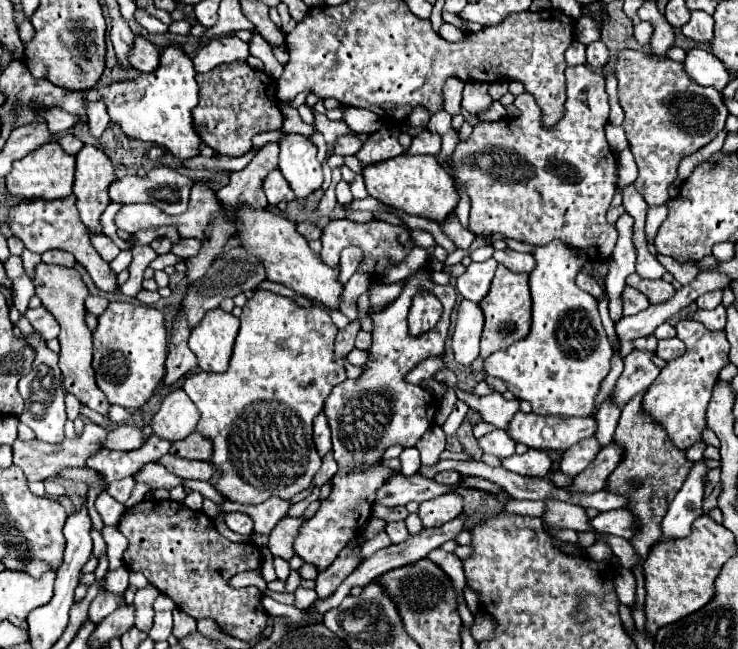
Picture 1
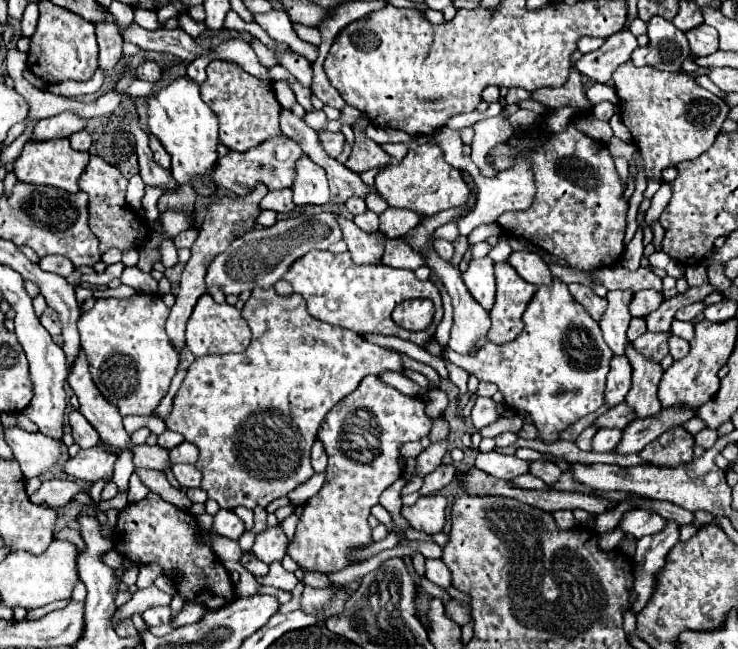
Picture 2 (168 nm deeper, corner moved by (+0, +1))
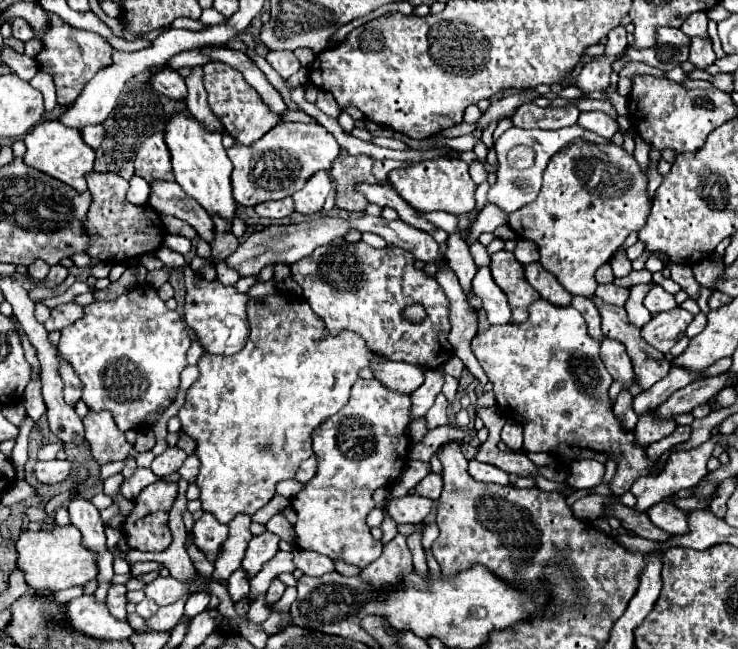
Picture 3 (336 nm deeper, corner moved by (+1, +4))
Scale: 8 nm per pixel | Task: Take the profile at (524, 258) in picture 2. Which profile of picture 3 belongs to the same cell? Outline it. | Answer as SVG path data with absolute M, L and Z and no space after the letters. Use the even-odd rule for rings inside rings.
M539 262L525 266L525 278L541 294L543 300L547 300L555 306L569 306L571 304L573 296L567 294L567 290L563 290L563 286L559 286L559 280L555 280L553 274L549 274Z

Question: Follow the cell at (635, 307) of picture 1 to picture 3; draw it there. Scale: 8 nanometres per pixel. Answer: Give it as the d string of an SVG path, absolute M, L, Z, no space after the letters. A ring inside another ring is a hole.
M655 284L651 288L651 292L645 296L645 308L651 312L651 314L659 314L659 312L667 312L671 308L675 308L677 302L675 302L675 296L665 292L659 284Z

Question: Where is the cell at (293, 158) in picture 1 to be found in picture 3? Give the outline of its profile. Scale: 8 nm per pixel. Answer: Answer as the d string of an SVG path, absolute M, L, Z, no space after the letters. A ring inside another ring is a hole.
M317 172L315 176L311 176L307 180L307 184L303 186L303 190L299 190L299 192L293 194L295 212L305 214L305 216L321 212L329 190L331 190L331 182L327 178L327 172Z

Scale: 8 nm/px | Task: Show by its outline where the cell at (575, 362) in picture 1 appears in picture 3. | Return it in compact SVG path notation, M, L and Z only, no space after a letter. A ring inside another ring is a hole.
M545 300L533 302L529 306L529 318L527 318L527 322L521 322L521 324L503 324L503 326L489 326L487 332L477 334L471 340L471 350L473 350L475 358L479 360L483 372L487 374L489 382L493 382L493 394L495 394L499 412L503 412L503 416L507 420L513 420L513 422L517 422L517 424L523 426L523 430L525 430L525 450L529 450L529 452L547 452L547 454L555 456L561 464L571 464L575 460L585 460L585 458L591 458L591 460L595 458L601 464L605 464L607 460L615 460L617 462L617 472L615 472L613 480L609 482L609 490L611 490L611 494L617 494L617 496L625 494L637 478L649 476L653 472L653 468L657 468L659 462L655 462L655 460L651 460L647 456L647 446L637 444L635 432L633 430L623 430L623 426L619 426L619 420L613 416L613 406L611 406L611 398L609 398L609 386L611 386L613 378L611 378L611 374L607 374L607 370L605 370L605 366L603 366L601 358L599 358L599 342L587 336L585 320L583 320L583 316L573 306L559 308L559 306L553 306L551 302L545 302Z

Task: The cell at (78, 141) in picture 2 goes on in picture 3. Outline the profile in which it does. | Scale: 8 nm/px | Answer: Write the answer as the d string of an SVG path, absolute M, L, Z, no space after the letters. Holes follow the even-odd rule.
M99 124L99 126L85 126L85 128L81 130L81 136L83 136L83 140L85 140L93 150L97 150L97 148L101 146L101 142L103 142L105 130L103 130L101 124Z

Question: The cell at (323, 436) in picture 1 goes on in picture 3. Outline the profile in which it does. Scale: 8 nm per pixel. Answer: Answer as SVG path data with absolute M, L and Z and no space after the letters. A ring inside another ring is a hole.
M311 456L309 460L305 460L305 462L299 466L299 470L295 472L295 480L301 482L301 484L305 484L305 482L309 482L309 480L315 476L315 470L317 470L317 458Z

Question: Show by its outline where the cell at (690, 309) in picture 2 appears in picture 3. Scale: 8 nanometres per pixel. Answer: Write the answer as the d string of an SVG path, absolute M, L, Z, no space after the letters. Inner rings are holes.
M677 306L669 312L661 312L653 316L651 322L641 328L641 336L651 346L667 354L685 336L685 330L691 320L693 320L693 314Z

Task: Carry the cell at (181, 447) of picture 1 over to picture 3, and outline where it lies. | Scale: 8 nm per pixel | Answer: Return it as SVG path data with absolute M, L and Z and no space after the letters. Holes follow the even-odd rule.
M167 448L161 456L157 456L157 458L153 460L151 470L153 470L153 474L157 474L159 478L165 478L165 476L177 472L185 458L187 458L187 454L185 454L183 450L179 450L179 448Z

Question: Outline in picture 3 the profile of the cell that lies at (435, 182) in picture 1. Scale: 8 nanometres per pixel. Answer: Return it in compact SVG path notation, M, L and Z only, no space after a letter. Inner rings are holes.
M435 158L427 162L411 164L403 170L393 170L389 182L399 192L399 196L409 202L419 212L443 210L449 214L467 214L475 208L475 182L469 176L469 166L463 160L455 158Z

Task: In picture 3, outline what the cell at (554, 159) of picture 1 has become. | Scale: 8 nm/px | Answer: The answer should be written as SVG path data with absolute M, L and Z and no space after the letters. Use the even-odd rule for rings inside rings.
M575 140L559 150L543 174L543 188L535 202L509 214L509 226L519 238L533 240L541 252L541 266L573 296L595 294L595 270L609 262L631 232L639 232L651 212L647 178L633 154L613 142L593 144Z

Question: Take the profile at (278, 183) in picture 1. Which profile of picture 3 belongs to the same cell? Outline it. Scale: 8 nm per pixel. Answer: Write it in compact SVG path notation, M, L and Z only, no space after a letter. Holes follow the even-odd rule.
M283 198L277 202L263 202L259 206L255 206L255 212L263 218L271 218L271 220L279 220L279 218L287 218L289 214L295 212L293 208L293 198Z

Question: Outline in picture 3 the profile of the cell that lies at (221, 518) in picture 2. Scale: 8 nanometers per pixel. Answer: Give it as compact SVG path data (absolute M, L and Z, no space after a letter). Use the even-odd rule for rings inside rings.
M203 514L193 526L195 546L205 556L217 556L227 534L229 534L229 528L225 524L219 524L211 514Z

